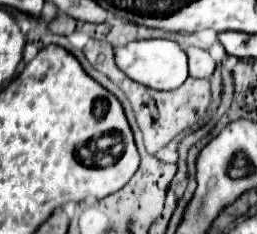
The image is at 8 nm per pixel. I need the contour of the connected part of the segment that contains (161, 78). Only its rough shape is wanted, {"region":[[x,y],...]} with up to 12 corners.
{"region":[[165,38],[115,48],[135,82],[173,90],[189,78],[185,48]]}

